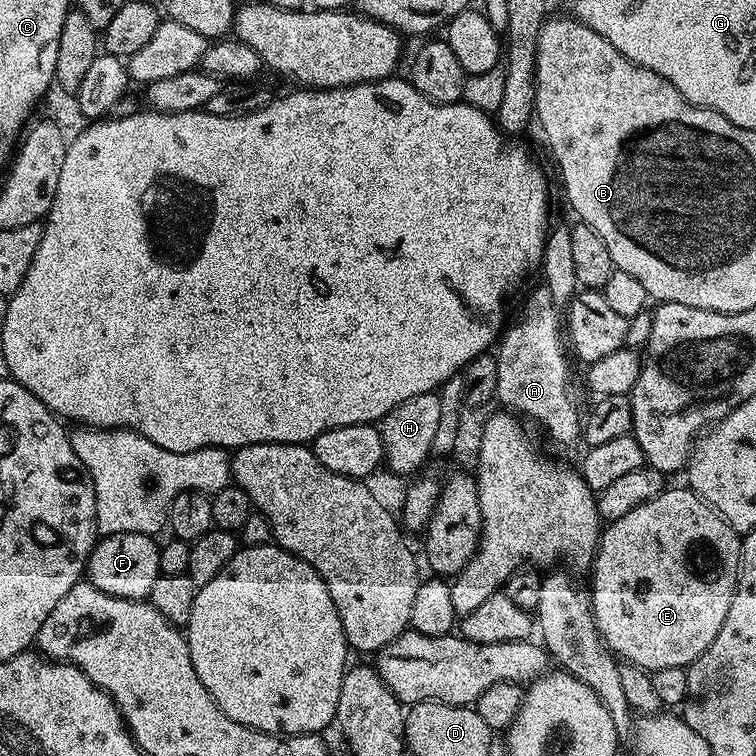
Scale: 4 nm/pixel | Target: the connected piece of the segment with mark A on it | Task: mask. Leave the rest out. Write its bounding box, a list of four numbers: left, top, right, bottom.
[494,286,582,448]

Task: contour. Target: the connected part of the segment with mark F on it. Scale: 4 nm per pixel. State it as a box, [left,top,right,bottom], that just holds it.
[86,532,160,600]

